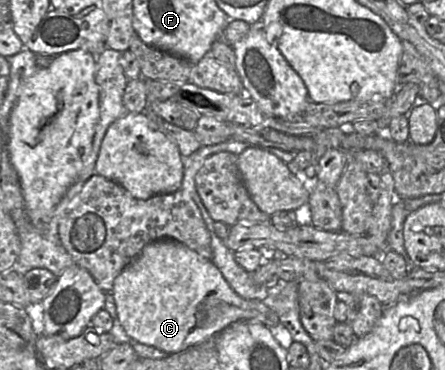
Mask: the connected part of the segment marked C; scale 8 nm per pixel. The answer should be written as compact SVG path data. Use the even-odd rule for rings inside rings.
M171 238L154 240L117 275L111 290L118 320L133 340L153 346L168 354L183 352L212 339L236 321L259 322L266 327L280 323L278 315L259 300L237 295L211 260Z

